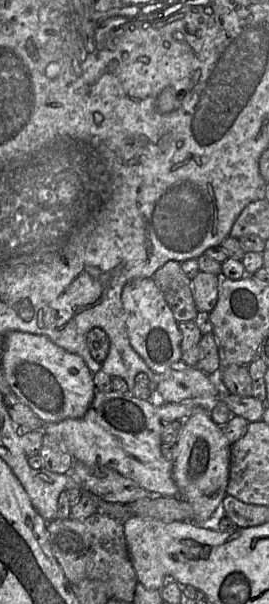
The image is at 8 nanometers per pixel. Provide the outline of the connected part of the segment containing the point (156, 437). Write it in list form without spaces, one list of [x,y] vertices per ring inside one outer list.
[[[96,391],[94,395],[94,399],[85,413],[85,415],[82,418],[78,419],[65,419],[59,422],[54,423],[46,423],[43,424],[42,431],[47,432],[52,437],[54,437],[60,445],[70,453],[70,455],[73,457],[74,460],[78,460],[81,462],[84,462],[86,464],[97,464],[109,467],[111,469],[116,470],[117,472],[121,473],[122,475],[131,478],[135,482],[137,482],[140,486],[145,488],[146,490],[149,490],[151,492],[154,492],[155,494],[158,494],[163,497],[179,497],[179,489],[175,483],[175,480],[173,478],[173,463],[172,461],[167,460],[161,452],[161,445],[162,445],[162,438],[161,433],[163,426],[166,425],[169,422],[172,421],[180,421],[184,422],[188,417],[192,415],[193,412],[195,412],[196,408],[201,408],[200,404],[197,403],[191,403],[191,404],[183,404],[183,403],[164,403],[160,406],[155,406],[151,403],[149,403],[147,400],[138,399],[134,396],[132,396],[129,392],[118,392],[118,391],[109,391],[109,392],[98,392]]]

